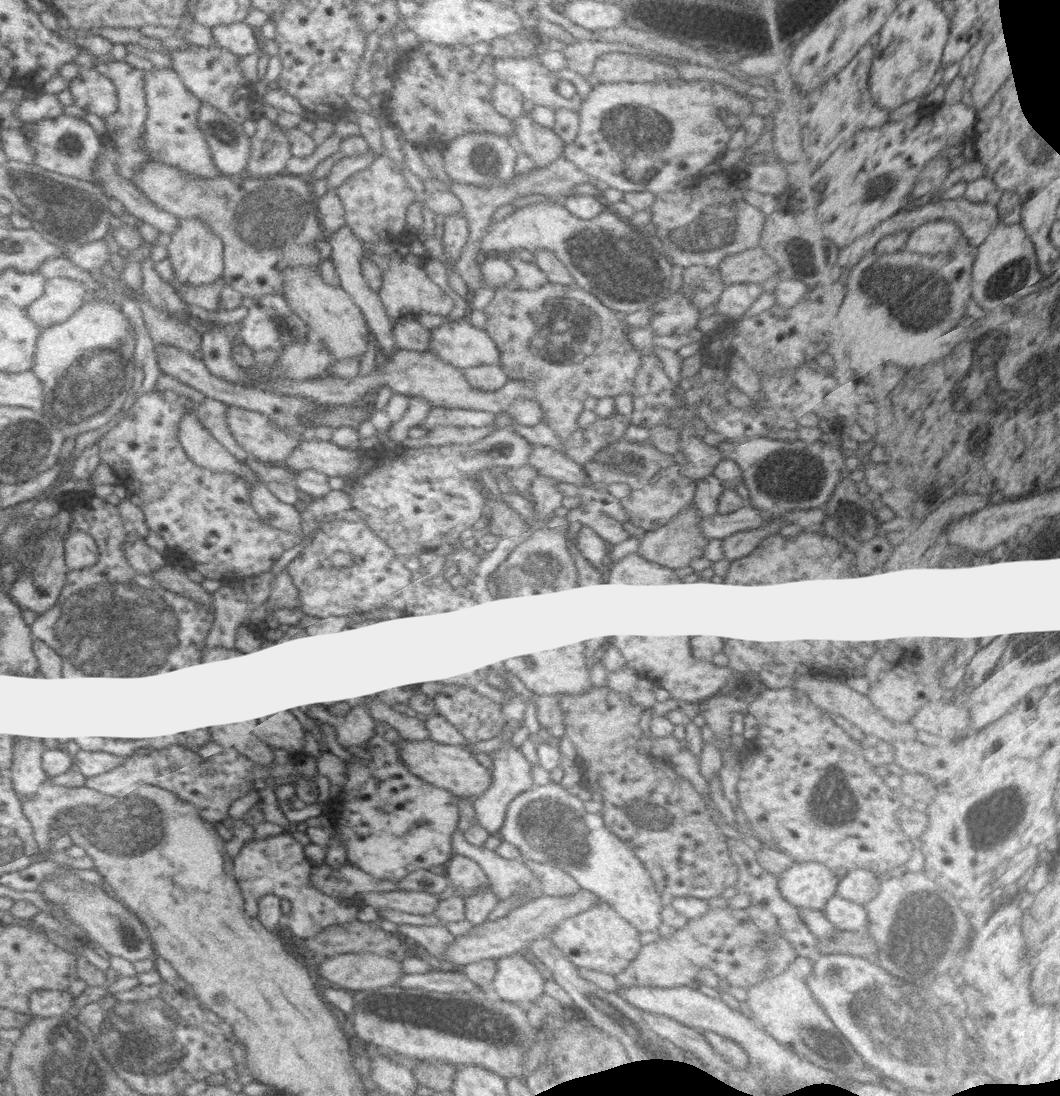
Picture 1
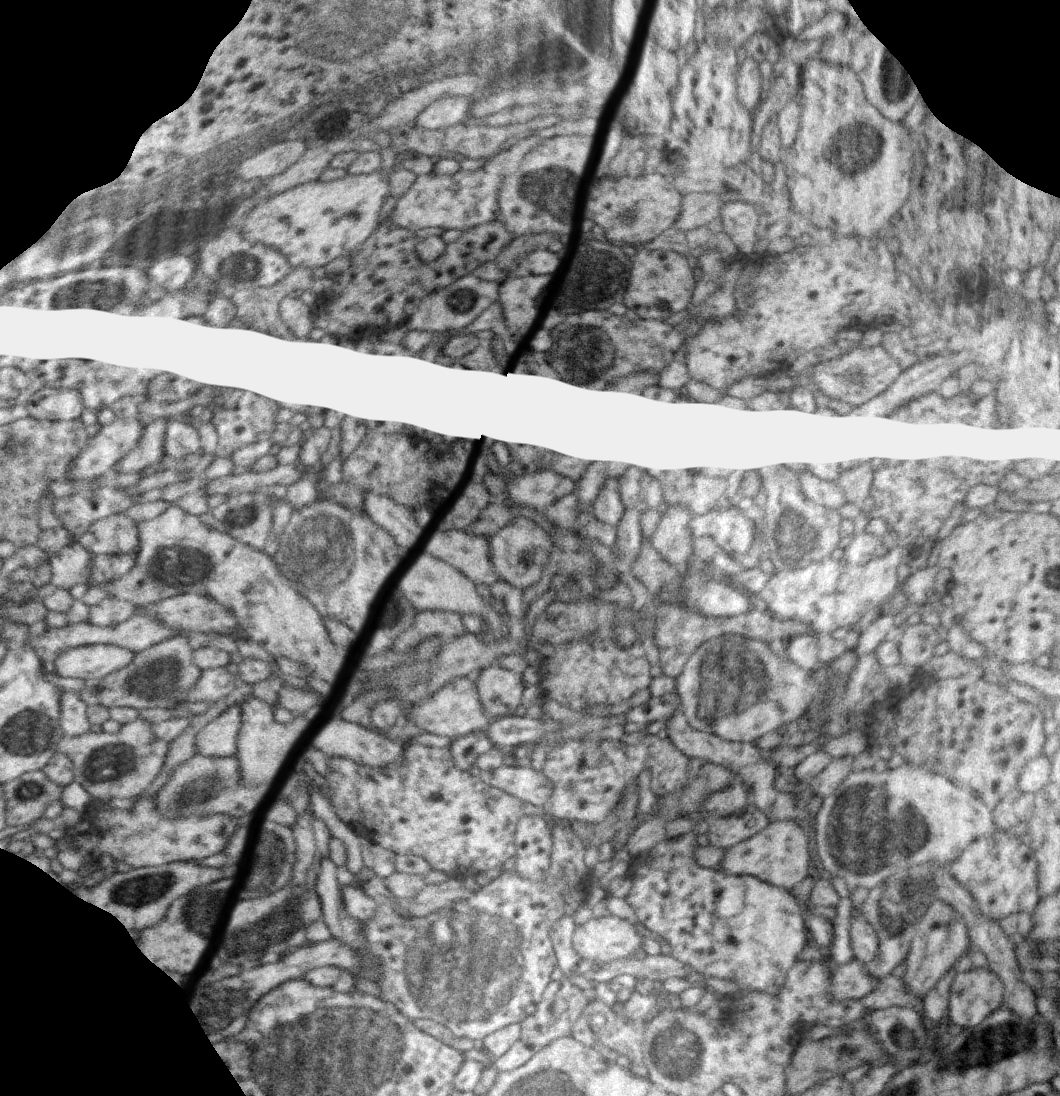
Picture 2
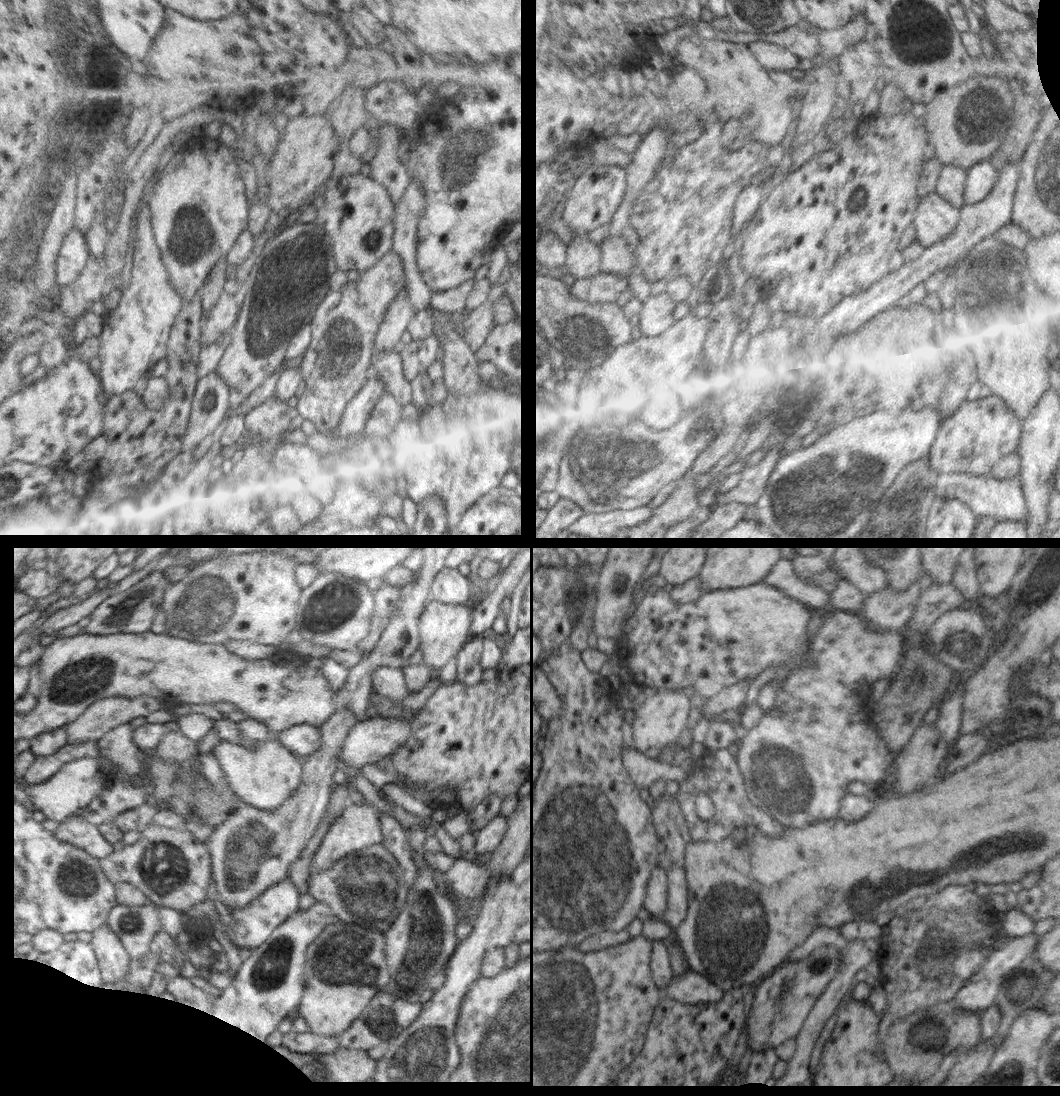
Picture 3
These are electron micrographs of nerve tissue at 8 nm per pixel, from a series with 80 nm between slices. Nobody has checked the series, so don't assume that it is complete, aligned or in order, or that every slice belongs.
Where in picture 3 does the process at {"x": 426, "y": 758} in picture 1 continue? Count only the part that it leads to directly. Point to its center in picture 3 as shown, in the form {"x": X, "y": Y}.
{"x": 741, "y": 555}

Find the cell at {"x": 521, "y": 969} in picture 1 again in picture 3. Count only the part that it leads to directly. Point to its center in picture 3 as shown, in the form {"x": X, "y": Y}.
{"x": 1000, "y": 554}

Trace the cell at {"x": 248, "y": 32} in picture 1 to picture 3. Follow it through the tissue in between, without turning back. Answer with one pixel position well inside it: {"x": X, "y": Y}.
{"x": 38, "y": 583}

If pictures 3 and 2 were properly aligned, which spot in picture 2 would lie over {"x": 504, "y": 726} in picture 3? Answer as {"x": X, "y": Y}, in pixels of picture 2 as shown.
{"x": 464, "y": 821}

